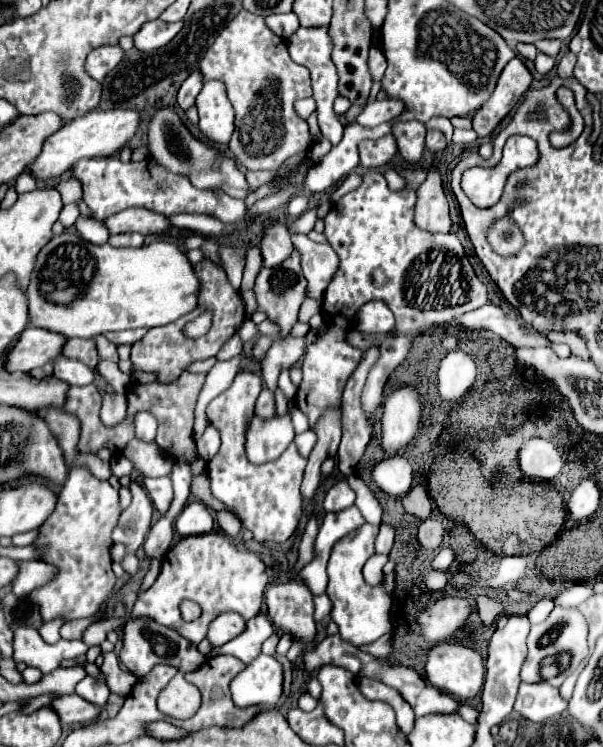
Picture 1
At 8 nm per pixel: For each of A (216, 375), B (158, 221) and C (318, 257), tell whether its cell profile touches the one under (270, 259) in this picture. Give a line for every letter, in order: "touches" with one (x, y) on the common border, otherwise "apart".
A: apart
B: apart
C: touches (291, 241)

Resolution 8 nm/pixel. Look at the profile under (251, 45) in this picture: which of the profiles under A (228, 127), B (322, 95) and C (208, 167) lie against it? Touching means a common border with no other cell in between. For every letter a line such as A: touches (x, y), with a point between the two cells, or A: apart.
A: touches (229, 101)
B: touches (301, 65)
C: touches (234, 160)

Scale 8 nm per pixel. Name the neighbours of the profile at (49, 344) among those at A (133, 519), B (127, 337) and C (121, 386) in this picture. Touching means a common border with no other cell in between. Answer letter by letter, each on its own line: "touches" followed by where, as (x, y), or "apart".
A: apart
B: apart
C: apart

